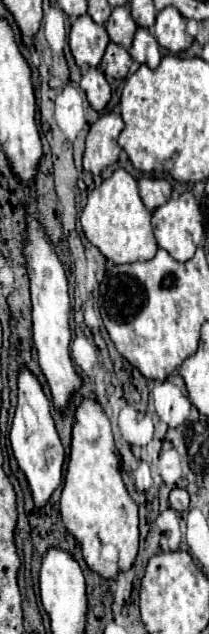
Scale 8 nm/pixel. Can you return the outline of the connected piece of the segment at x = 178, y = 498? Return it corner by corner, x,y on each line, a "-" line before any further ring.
175,488
171,494
169,494
169,504
173,510
177,512
185,512
189,508
189,494
181,488

